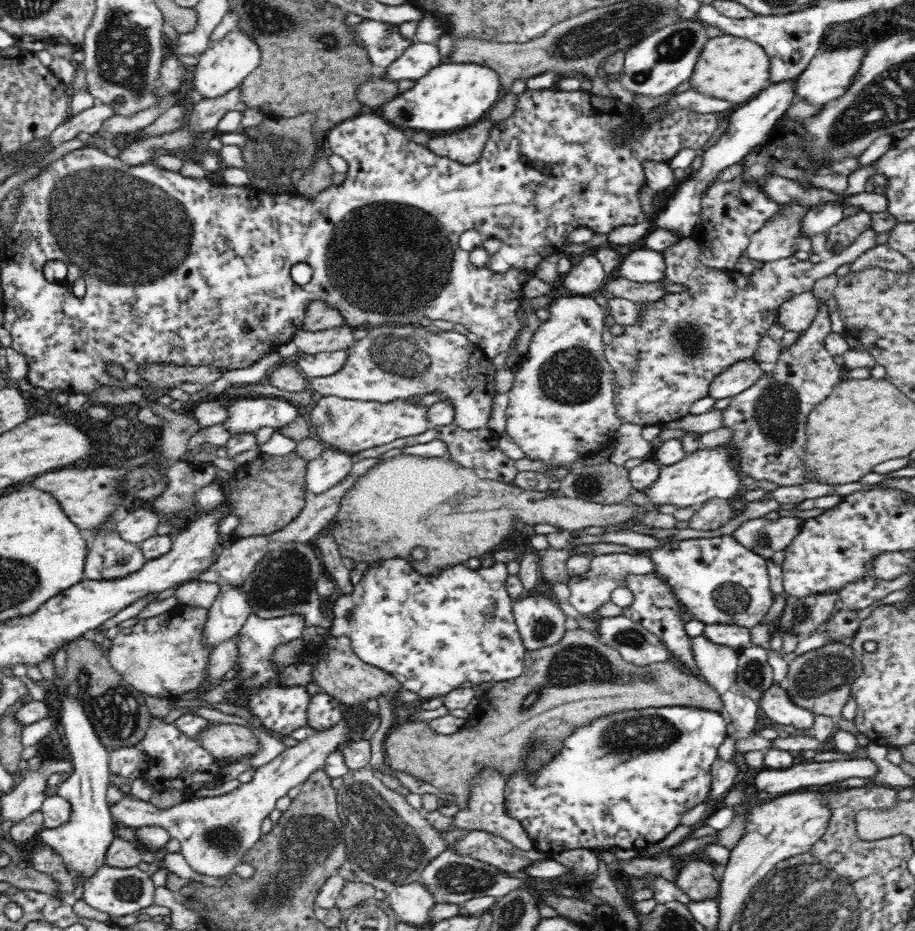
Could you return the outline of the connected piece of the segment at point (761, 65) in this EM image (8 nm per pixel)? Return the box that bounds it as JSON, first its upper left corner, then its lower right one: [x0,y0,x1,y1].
[687,35,769,106]

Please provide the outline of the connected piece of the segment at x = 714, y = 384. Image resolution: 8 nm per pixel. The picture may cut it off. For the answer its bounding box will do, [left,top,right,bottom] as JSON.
[707,359,764,401]

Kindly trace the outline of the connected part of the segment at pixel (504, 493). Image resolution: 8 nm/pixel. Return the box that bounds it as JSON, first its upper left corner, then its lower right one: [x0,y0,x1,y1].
[332,453,660,575]

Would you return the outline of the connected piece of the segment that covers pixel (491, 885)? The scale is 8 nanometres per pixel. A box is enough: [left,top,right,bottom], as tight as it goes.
[419,848,524,906]

